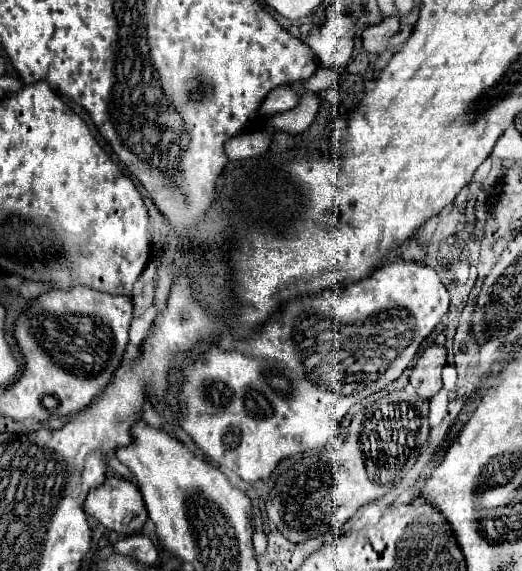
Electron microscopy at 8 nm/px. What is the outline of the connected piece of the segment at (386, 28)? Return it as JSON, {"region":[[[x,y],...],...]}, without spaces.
{"region":[[[391,16],[391,18],[383,18],[381,24],[377,26],[369,26],[367,30],[363,30],[361,40],[363,40],[363,48],[375,56],[383,54],[389,48],[389,38],[395,36],[399,32],[399,18]]]}

